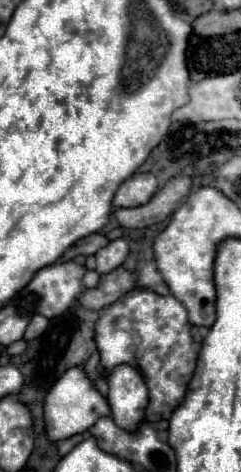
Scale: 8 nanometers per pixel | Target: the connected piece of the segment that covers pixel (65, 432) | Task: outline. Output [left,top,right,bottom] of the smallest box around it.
[43,365,109,443]

